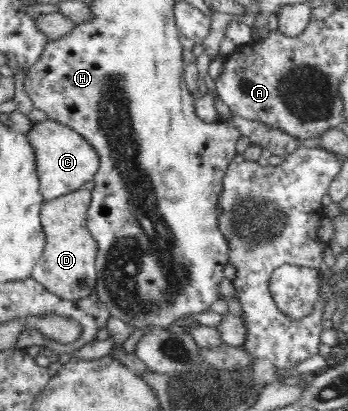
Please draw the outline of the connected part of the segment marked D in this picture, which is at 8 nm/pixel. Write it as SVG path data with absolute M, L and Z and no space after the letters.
M81 187L69 194L46 200L40 210L40 221L45 231L46 245L43 256L32 268L32 277L47 291L65 300L79 300L95 290L97 241L87 228L87 210L92 191Z

